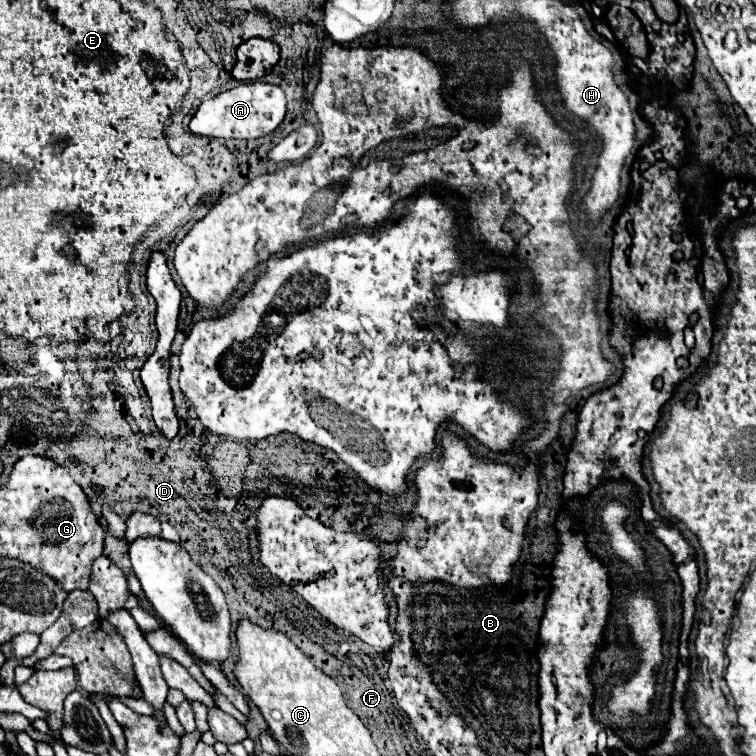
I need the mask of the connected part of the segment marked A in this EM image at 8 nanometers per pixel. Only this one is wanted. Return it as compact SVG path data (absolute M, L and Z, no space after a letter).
M250 81L212 97L212 101L202 103L196 109L188 127L194 135L204 135L204 137L258 139L272 133L282 123L284 113L286 113L286 99L280 87L264 81Z

